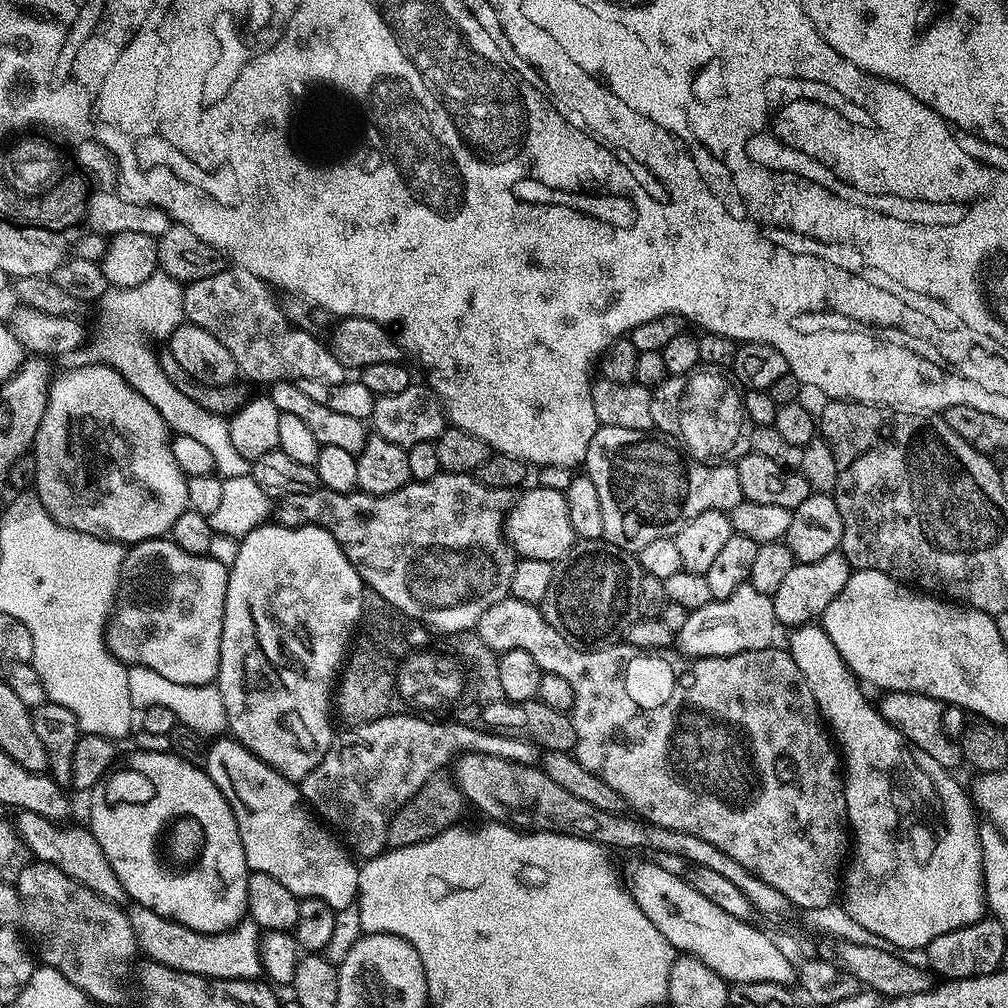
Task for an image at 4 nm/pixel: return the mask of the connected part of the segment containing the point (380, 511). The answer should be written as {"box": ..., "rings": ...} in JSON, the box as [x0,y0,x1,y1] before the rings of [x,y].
{"box":[274,470,518,634],"rings":[[[441,470],[434,478],[409,482],[402,490],[394,490],[394,494],[372,496],[369,492],[335,492],[329,488],[318,487],[310,494],[286,494],[279,497],[274,504],[275,523],[287,528],[301,528],[307,524],[316,524],[324,528],[337,540],[344,549],[346,558],[358,570],[361,580],[371,591],[379,594],[387,604],[391,604],[397,612],[404,613],[409,620],[419,622],[440,634],[455,634],[475,629],[476,623],[498,602],[509,599],[514,572],[518,563],[518,553],[506,539],[506,517],[514,504],[514,492],[511,488],[491,488],[486,486],[475,475],[463,472],[445,472]]]}

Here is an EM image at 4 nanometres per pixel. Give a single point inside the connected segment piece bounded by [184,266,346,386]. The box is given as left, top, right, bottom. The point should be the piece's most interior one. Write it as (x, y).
(241, 310)

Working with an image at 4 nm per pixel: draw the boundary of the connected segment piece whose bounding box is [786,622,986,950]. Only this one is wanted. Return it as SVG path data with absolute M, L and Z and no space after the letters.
M819 623L802 624L799 628L791 629L787 651L792 653L794 662L798 662L798 670L802 670L802 678L806 678L806 686L810 686L810 694L816 703L816 711L820 713L823 723L830 729L835 743L838 745L839 755L842 757L842 779L844 781L844 801L846 802L846 824L850 829L850 859L846 864L846 871L842 876L842 900L846 905L846 911L850 919L856 924L862 925L866 930L876 933L876 939L880 942L889 940L891 947L896 950L924 950L931 940L946 934L950 930L965 928L981 919L986 912L986 901L984 898L983 868L980 858L980 831L976 824L977 809L974 801L964 788L955 780L949 769L938 766L930 754L918 750L908 742L908 739L886 718L882 718L879 707L875 703L866 700L860 689L860 680L849 670L848 664L838 654L838 646L830 642L830 634Z

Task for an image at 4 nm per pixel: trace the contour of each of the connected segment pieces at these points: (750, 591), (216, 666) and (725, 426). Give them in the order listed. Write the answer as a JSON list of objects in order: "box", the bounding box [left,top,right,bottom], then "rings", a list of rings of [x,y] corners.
[{"box":[678,583,778,656],"rings":[[[750,583],[738,586],[725,600],[711,600],[706,606],[688,613],[678,634],[678,648],[683,655],[733,656],[739,652],[757,652],[773,647],[778,625],[772,597],[762,594]]]},{"box":[106,538,229,684],"rings":[[[157,538],[143,540],[140,544],[131,545],[125,551],[124,565],[120,571],[120,587],[116,590],[116,607],[110,617],[110,623],[106,629],[108,648],[125,665],[141,664],[158,674],[162,678],[170,678],[170,682],[182,682],[183,684],[210,684],[220,675],[220,643],[222,642],[222,618],[226,610],[226,586],[228,585],[229,565],[220,560],[215,560],[215,555],[195,556],[186,550],[182,550],[170,538]]]},{"box":[650,366,753,464],"rings":[[[701,366],[683,380],[669,376],[652,392],[650,414],[654,414],[654,425],[661,433],[680,431],[683,451],[703,464],[735,464],[750,451],[753,425],[748,423],[744,397],[735,379],[719,368]]]}]

